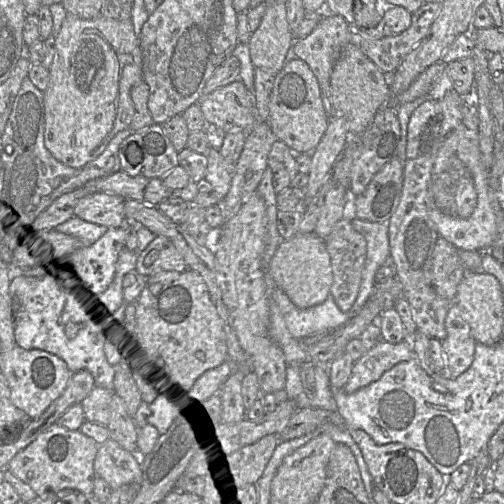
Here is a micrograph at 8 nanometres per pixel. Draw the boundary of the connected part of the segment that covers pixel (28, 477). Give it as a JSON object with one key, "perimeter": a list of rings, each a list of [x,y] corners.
{"perimeter":[[[57,423],[42,432],[31,444],[17,453],[5,469],[28,484],[38,496],[74,489],[93,497],[94,460],[99,445],[80,430],[70,431]]]}

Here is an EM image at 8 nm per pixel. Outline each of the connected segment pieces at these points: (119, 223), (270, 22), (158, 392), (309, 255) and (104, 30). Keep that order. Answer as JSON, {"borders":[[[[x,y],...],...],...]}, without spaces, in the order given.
{"borders":[[[[96,192],[81,198],[74,208],[74,216],[107,228],[123,227],[127,220],[125,199],[108,192]]],[[[275,2],[266,9],[259,27],[249,38],[248,47],[253,66],[276,76],[285,65],[287,52],[294,42],[295,37],[287,21],[286,2]]],[[[192,269],[149,276],[135,302],[136,377],[142,398],[154,404],[165,393],[188,393],[205,372],[228,360],[223,322],[203,277]]],[[[314,232],[297,233],[284,240],[271,259],[270,274],[277,288],[281,289],[296,307],[307,309],[323,303],[330,295],[333,281],[326,241]]],[[[67,14],[56,35],[55,54],[44,92],[47,150],[72,168],[81,168],[95,160],[116,134],[130,128],[135,115],[131,91],[141,81],[142,51],[131,19],[84,20]]]]}

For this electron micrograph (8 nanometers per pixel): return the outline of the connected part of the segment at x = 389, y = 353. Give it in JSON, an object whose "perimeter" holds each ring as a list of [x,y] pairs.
{"perimeter":[[[405,339],[397,344],[380,340],[368,350],[352,368],[343,390],[350,394],[377,381],[393,366],[413,357],[412,343]]]}

